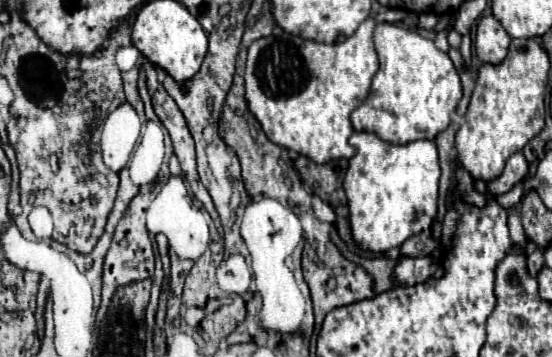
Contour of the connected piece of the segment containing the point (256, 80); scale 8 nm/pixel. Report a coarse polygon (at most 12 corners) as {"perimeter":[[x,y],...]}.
{"perimeter":[[374,25],[254,41],[246,101],[266,137],[350,159],[378,71]]}

